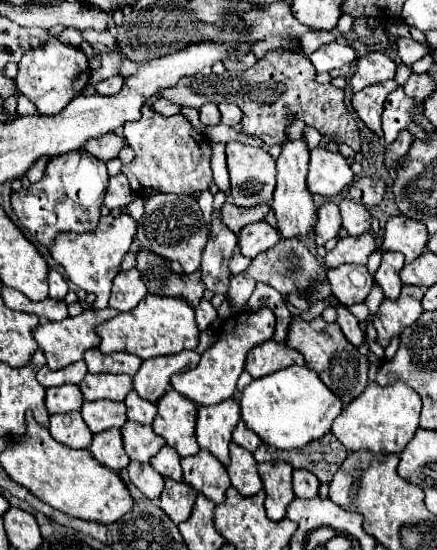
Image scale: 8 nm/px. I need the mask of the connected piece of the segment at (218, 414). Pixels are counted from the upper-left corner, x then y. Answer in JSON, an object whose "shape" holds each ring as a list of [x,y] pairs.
{"shape":[[[225,399],[215,407],[199,407],[197,415],[197,443],[201,449],[215,455],[225,467],[229,463],[231,433],[239,423],[239,403]]]}

